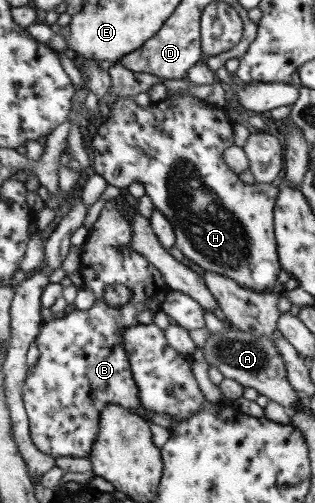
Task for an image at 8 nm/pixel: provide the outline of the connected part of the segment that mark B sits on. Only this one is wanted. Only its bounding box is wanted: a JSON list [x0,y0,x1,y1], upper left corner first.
[23,194,174,459]

